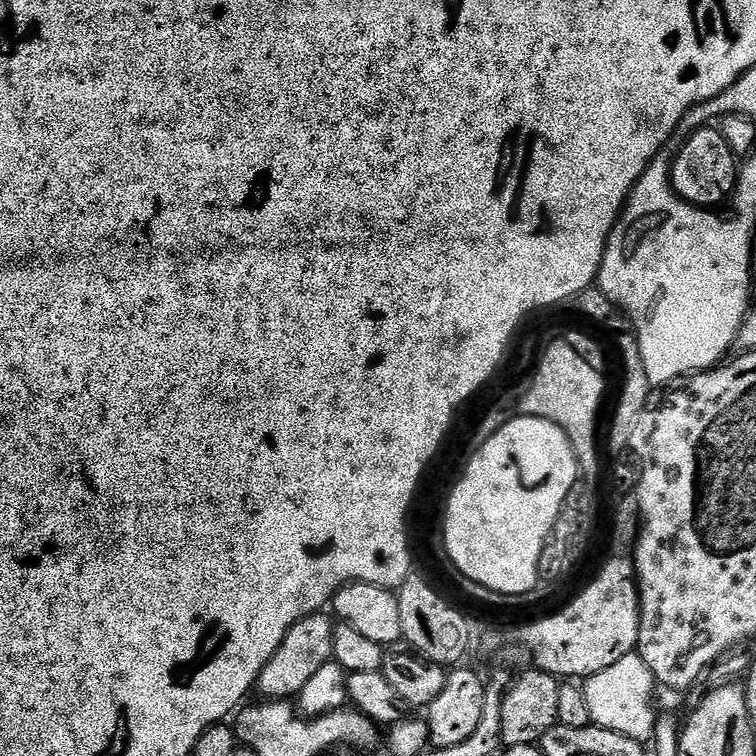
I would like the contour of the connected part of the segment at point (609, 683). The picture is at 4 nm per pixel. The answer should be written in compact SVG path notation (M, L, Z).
M636 652L626 654L614 666L606 666L606 670L598 670L598 674L587 677L582 684L586 707L590 710L592 724L602 730L614 730L614 734L626 734L626 738L634 738L641 742L651 741L656 729L656 691L658 685L654 674L650 674L650 666L642 662Z

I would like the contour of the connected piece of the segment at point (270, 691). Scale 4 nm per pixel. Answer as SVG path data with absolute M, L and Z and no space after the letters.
M321 610L294 622L290 630L286 630L286 638L282 638L282 646L274 650L274 658L266 662L262 674L256 679L255 691L261 692L265 701L291 701L299 697L302 686L321 666L333 663L334 630L336 624L327 611Z

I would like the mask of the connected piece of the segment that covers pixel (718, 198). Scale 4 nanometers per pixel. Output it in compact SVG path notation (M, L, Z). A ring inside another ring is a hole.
M714 126L698 128L677 149L671 168L672 189L677 196L696 207L716 208L735 191L738 158L723 133Z

